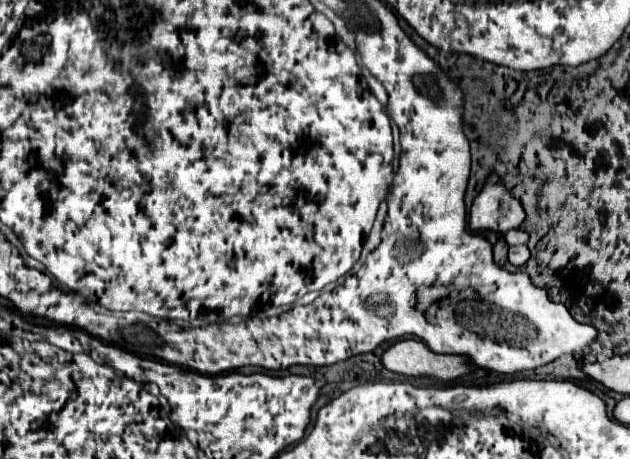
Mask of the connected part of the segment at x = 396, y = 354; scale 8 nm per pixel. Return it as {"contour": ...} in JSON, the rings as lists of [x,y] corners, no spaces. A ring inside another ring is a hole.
{"contour":[[[413,338],[391,344],[381,354],[381,364],[391,372],[405,376],[431,376],[443,382],[449,382],[471,370],[465,358],[435,354],[423,342]]]}

